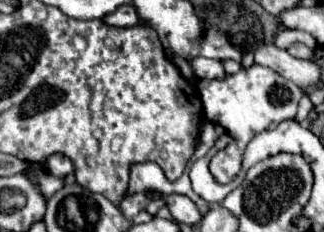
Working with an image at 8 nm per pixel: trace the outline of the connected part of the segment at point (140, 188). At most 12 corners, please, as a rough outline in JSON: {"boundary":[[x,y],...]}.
{"boundary":[[157,163],[131,165],[127,193],[187,195],[202,215],[209,209],[193,193],[187,171],[171,183]]}

